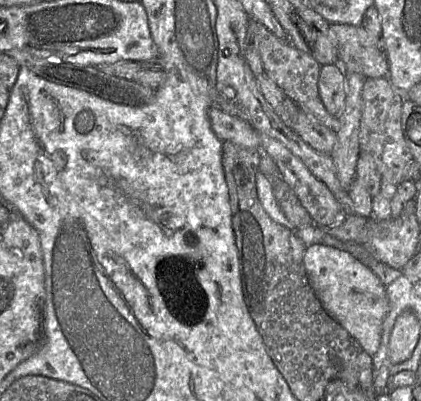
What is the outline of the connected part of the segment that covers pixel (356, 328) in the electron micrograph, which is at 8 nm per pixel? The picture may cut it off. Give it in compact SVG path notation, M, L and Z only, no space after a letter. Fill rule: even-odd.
M322 244L306 247L304 267L326 312L373 357L380 346L382 324L389 307L386 287L379 277L350 253Z

